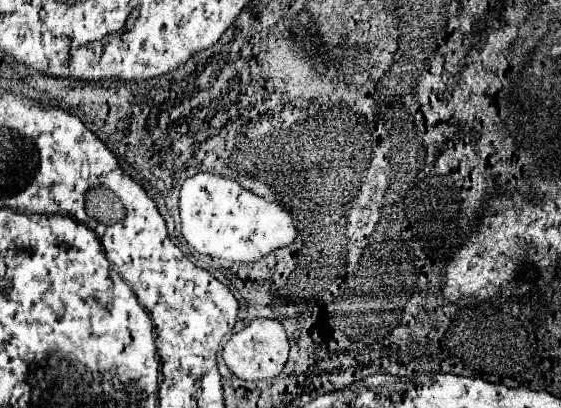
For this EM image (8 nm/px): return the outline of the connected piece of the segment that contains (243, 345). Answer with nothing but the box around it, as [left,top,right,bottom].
[223,319,289,381]

